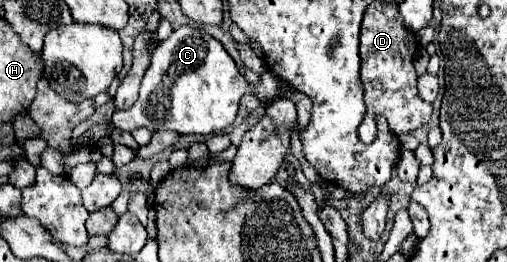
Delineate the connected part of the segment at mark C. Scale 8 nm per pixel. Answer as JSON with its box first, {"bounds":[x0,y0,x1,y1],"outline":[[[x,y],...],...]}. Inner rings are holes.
{"bounds":[111,26,247,136],"outline":[[[181,26],[173,30],[173,34],[155,48],[151,56],[151,66],[147,68],[143,82],[141,82],[139,100],[129,110],[117,110],[111,120],[115,128],[123,128],[123,130],[137,130],[145,126],[151,132],[173,130],[181,136],[211,134],[233,124],[237,116],[239,100],[245,94],[245,90],[247,90],[247,82],[241,76],[233,58],[225,52],[225,48],[213,36],[191,26]]]}

